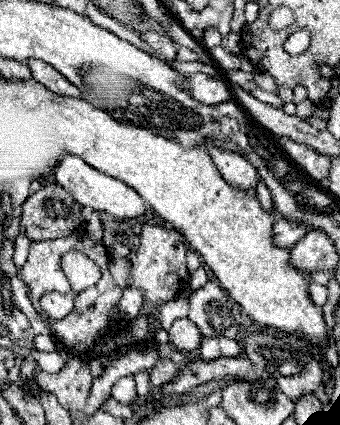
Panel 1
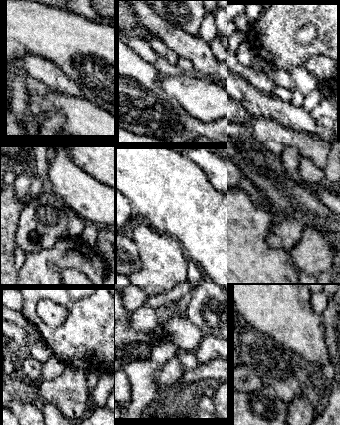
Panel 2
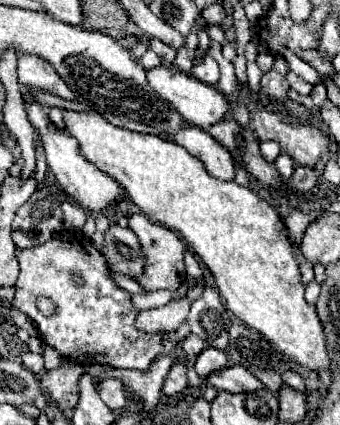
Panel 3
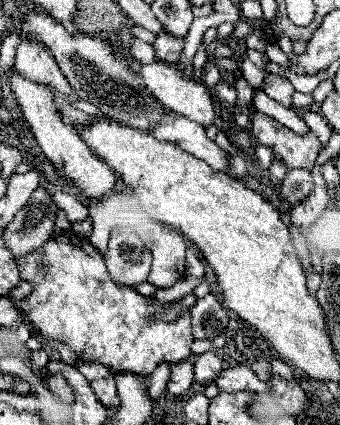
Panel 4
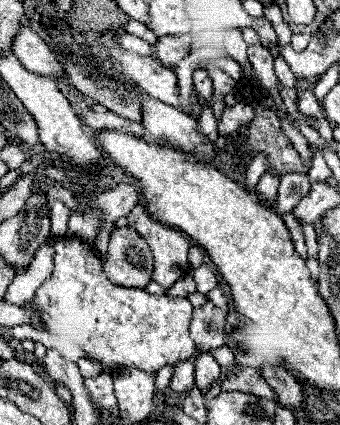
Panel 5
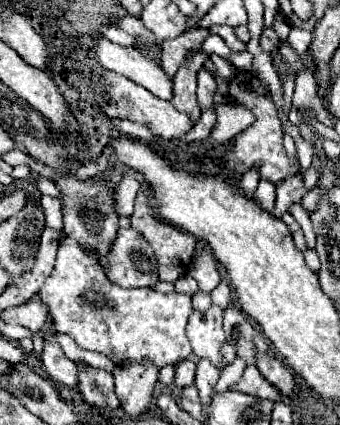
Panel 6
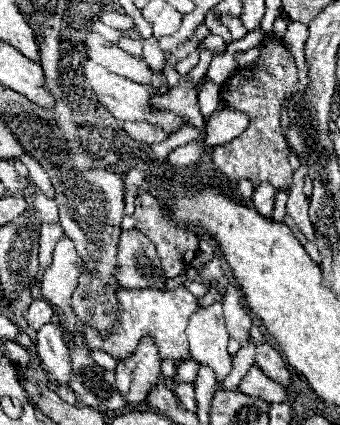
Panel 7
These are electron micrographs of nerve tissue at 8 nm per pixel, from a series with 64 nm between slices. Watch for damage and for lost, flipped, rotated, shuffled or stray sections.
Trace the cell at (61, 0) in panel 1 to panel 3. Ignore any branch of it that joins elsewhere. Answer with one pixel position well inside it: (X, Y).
(17, 0)

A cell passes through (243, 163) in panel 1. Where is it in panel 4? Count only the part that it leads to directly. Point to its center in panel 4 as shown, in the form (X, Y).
(190, 136)

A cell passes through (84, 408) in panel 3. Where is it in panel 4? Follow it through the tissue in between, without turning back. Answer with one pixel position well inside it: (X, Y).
(88, 414)

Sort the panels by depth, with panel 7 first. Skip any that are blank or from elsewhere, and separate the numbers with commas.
7, 6, 5, 4, 3, 2, 1

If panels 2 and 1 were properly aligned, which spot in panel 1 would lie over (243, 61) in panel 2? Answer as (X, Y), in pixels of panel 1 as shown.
(236, 66)

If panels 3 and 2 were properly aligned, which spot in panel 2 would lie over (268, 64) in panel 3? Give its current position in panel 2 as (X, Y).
(265, 69)

